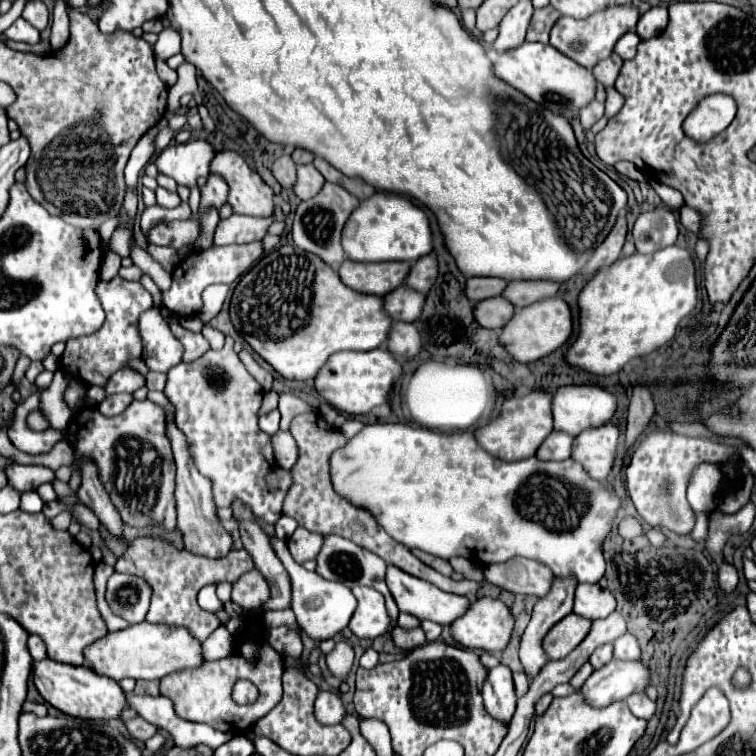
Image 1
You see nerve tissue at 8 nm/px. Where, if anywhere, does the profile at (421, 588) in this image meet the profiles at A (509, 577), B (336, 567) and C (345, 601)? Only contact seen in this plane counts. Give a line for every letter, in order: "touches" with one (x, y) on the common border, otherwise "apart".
A: apart
B: touches (390, 591)
C: apart

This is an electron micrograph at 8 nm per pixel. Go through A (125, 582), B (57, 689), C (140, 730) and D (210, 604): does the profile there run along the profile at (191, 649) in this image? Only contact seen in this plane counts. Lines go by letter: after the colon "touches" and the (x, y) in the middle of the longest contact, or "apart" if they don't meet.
A: touches (136, 623)
B: touches (100, 674)
C: apart
D: apart

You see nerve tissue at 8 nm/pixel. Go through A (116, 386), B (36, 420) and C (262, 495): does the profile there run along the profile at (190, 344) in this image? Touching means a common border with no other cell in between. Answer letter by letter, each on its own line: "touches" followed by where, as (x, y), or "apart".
A: apart
B: apart
C: touches (196, 359)

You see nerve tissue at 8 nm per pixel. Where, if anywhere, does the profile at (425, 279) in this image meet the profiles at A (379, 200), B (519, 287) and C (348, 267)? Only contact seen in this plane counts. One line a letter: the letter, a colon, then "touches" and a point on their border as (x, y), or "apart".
A: touches (421, 256)
B: apart
C: touches (408, 272)

